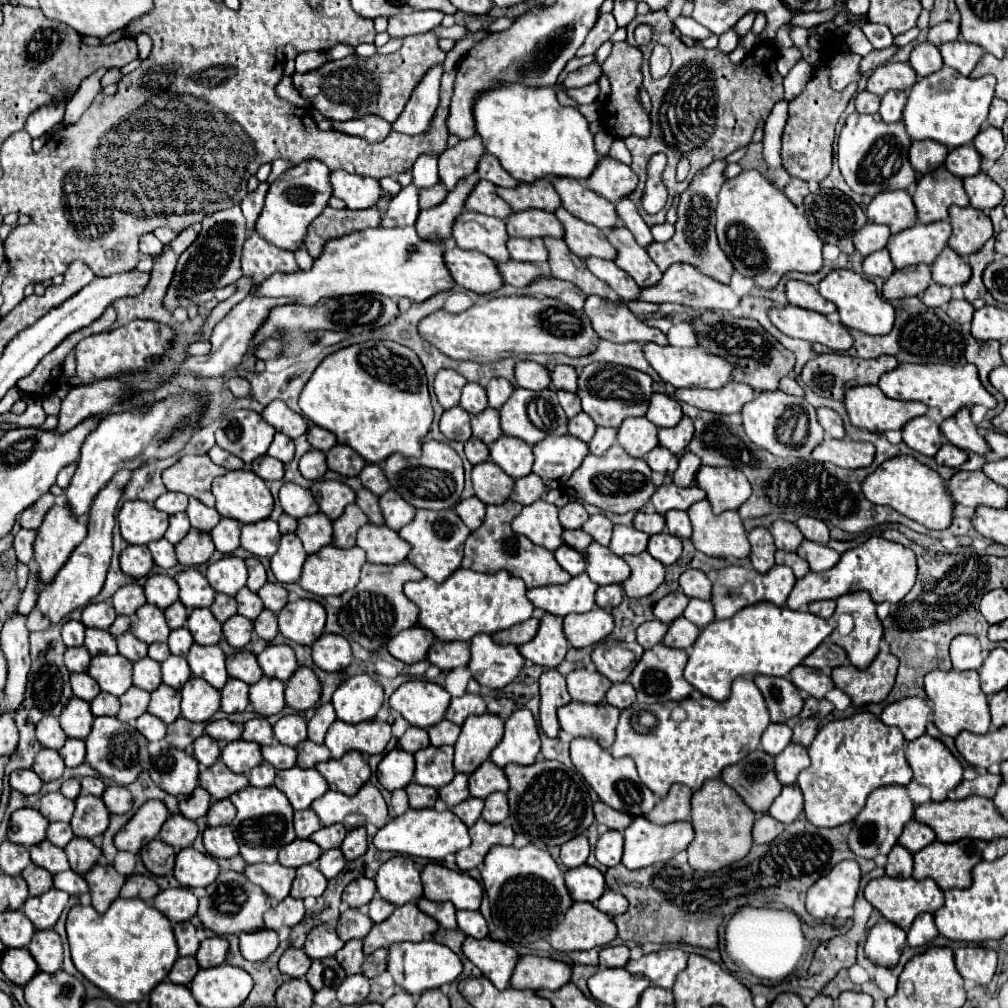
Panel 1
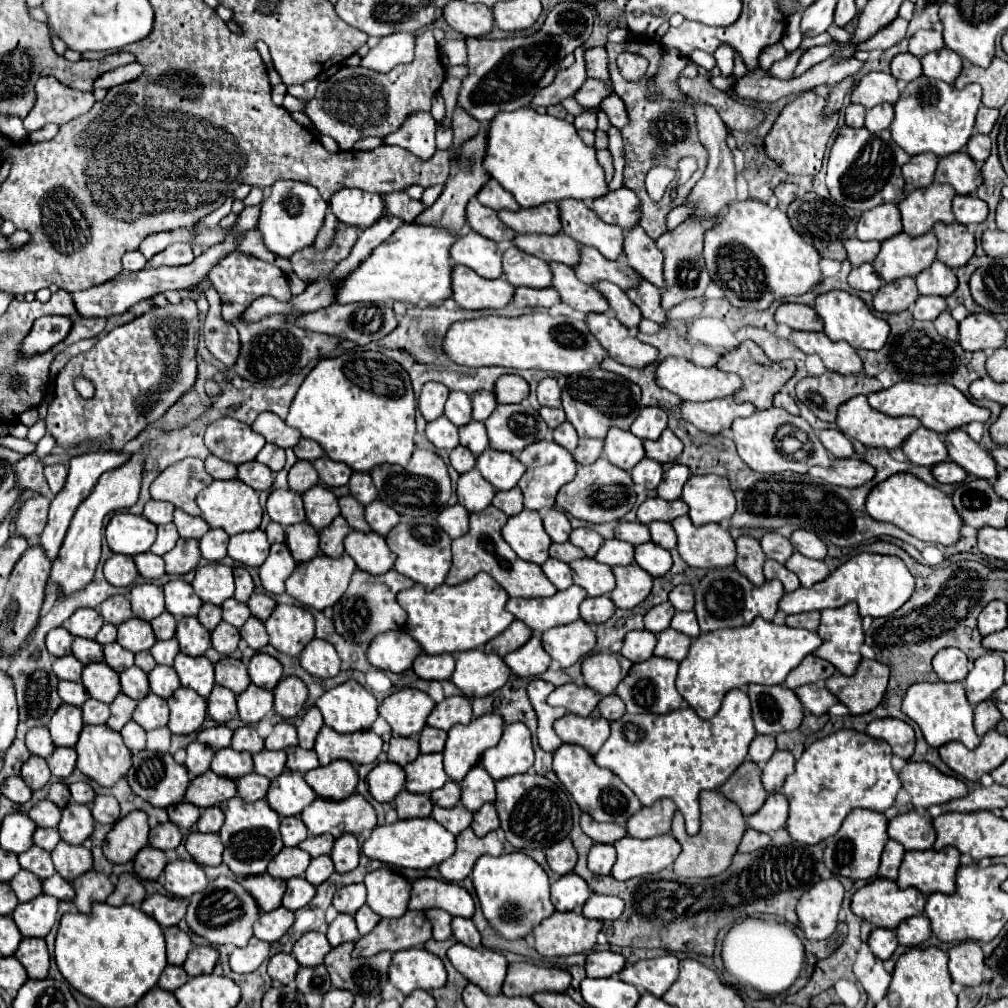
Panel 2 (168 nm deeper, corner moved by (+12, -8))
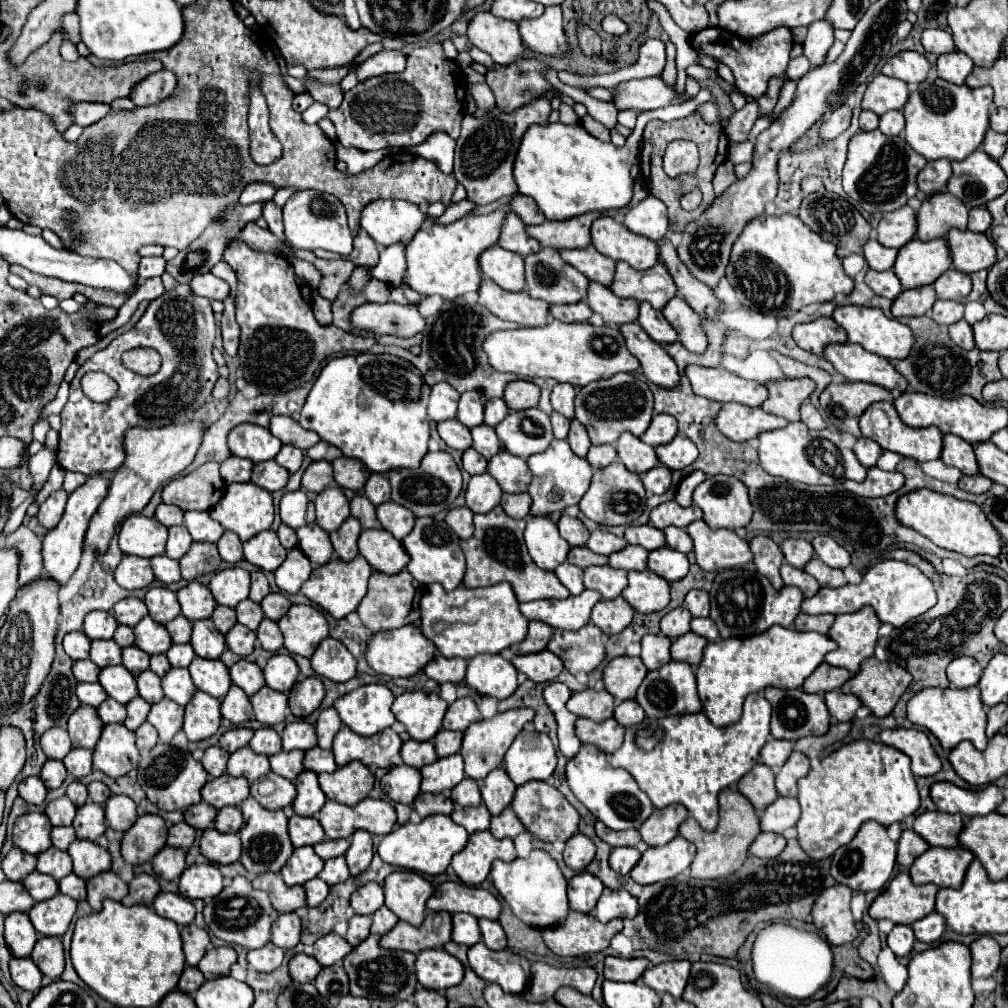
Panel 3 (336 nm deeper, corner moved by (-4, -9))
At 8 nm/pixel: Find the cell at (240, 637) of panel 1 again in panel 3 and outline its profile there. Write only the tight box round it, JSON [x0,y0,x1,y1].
[226,623,256,657]

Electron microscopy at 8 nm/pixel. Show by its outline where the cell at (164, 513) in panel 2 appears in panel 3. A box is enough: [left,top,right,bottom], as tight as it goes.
[154,503,184,527]

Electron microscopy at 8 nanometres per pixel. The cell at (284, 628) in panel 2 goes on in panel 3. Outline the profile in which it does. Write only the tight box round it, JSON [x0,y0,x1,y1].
[278,605,328,657]

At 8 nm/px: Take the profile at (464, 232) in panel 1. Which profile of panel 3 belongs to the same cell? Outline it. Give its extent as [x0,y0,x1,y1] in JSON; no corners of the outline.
[480,247,524,291]

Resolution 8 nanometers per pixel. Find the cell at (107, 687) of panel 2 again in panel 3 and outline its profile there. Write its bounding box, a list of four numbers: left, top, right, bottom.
[98,665,138,705]

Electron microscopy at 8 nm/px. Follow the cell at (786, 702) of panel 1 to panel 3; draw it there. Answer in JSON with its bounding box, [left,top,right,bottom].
[766,687,830,741]

